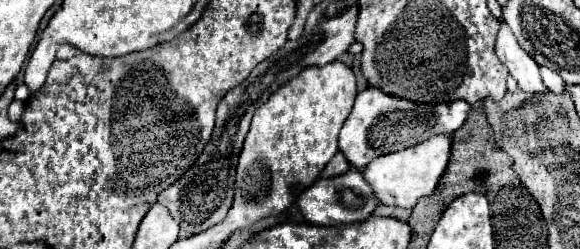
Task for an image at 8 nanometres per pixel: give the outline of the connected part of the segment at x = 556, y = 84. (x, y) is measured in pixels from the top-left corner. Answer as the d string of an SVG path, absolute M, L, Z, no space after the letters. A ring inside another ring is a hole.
M541 66L540 74L542 80L544 81L544 84L546 85L546 87L548 87L549 90L551 90L557 95L562 94L564 90L564 82L557 73L554 73L554 71L552 71L548 67Z

